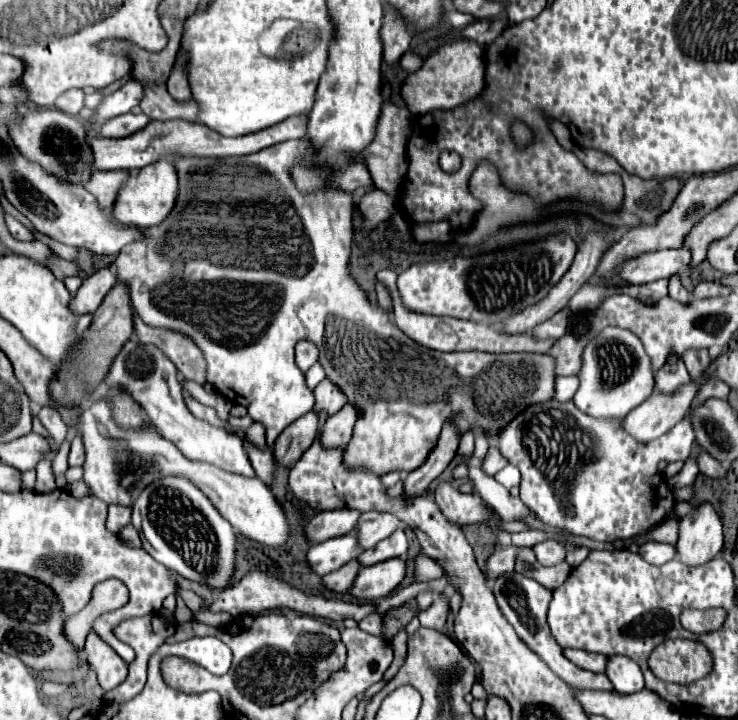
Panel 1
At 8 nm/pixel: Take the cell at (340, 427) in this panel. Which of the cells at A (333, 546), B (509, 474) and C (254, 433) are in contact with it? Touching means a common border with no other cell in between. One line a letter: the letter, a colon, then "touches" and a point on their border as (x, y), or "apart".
A: apart
B: apart
C: apart

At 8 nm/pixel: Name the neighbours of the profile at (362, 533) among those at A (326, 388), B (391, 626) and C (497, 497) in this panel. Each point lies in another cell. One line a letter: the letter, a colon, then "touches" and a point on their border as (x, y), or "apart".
A: apart
B: apart
C: apart

